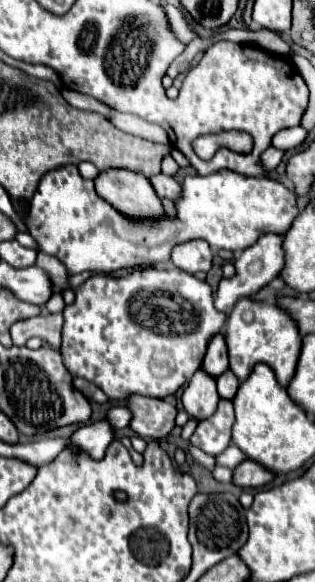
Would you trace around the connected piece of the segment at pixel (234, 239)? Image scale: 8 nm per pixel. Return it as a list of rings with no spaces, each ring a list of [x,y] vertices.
[[[61,165],[61,169],[53,169],[45,173],[39,181],[39,187],[31,199],[29,217],[25,225],[29,227],[31,237],[37,241],[43,253],[61,259],[71,275],[83,271],[103,271],[111,273],[123,267],[137,267],[137,265],[167,265],[171,257],[171,249],[175,243],[183,243],[189,239],[205,239],[213,249],[227,249],[233,253],[241,253],[243,249],[255,245],[259,237],[267,233],[285,235],[287,229],[293,225],[295,217],[299,215],[297,201],[293,193],[283,185],[269,177],[247,177],[227,169],[211,173],[207,177],[185,177],[183,181],[183,195],[177,203],[177,219],[161,219],[161,221],[143,221],[135,225],[135,221],[127,221],[121,213],[117,213],[107,201],[103,201],[95,193],[95,185],[91,179],[83,179],[79,175],[77,165]]]

